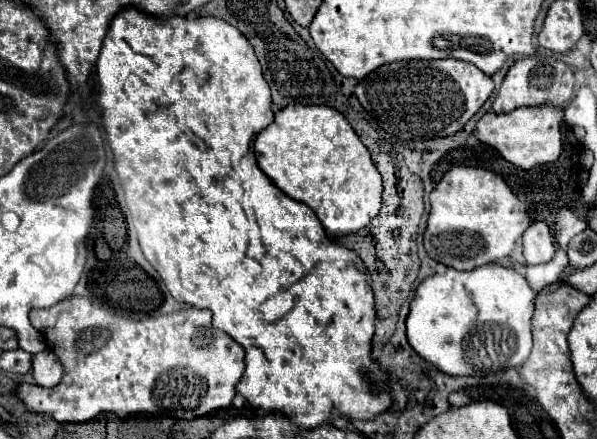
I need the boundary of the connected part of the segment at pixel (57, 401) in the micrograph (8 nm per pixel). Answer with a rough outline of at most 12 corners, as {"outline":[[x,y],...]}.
{"outline":[[208,309],[30,313],[64,375],[58,423],[228,407],[244,349]]}

